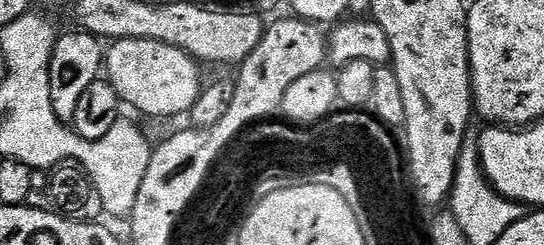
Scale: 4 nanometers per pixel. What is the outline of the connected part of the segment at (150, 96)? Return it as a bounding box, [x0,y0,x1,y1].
[104,39,204,117]

